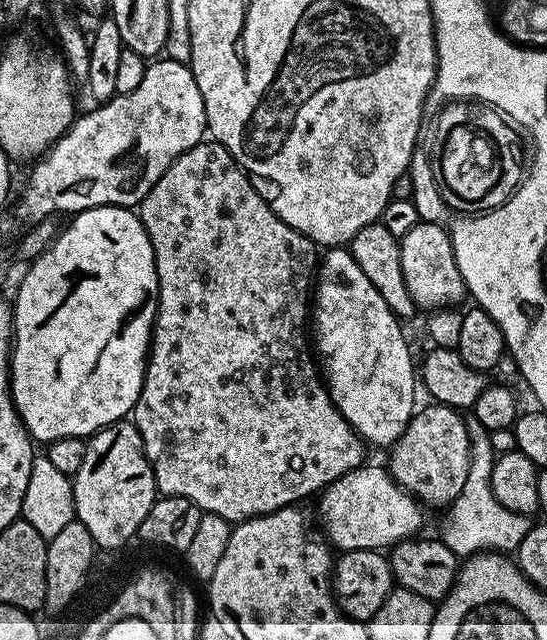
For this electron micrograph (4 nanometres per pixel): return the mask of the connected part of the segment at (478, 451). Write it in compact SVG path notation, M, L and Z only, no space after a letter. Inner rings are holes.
M476 421L468 424L469 472L463 493L448 508L449 516L441 527L439 538L458 557L472 557L478 553L513 553L529 531L530 520L526 516L513 514L496 500L489 485L495 452L489 440L490 432Z

